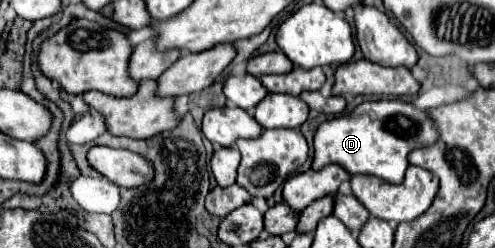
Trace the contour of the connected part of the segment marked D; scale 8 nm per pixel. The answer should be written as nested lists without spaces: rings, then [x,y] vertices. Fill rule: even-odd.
[[[368,100],[356,106],[350,114],[326,120],[314,134],[314,170],[322,170],[326,164],[340,164],[350,176],[370,174],[390,184],[400,184],[408,168],[408,152],[420,146],[428,146],[436,140],[426,110],[420,110],[402,100]]]

